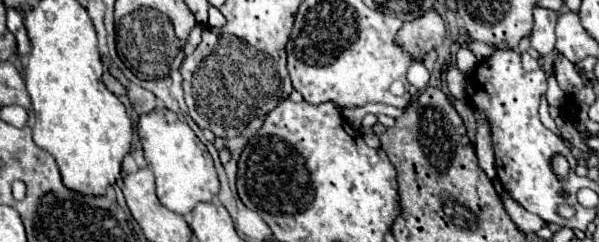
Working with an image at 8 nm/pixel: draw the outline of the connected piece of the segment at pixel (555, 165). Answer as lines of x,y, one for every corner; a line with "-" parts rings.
560,153
552,155
550,165
552,165
552,171
554,171
554,175
556,175
558,179
566,179
566,177
568,177
570,165
568,165
568,161
566,161
566,157
564,157
564,155
560,155

